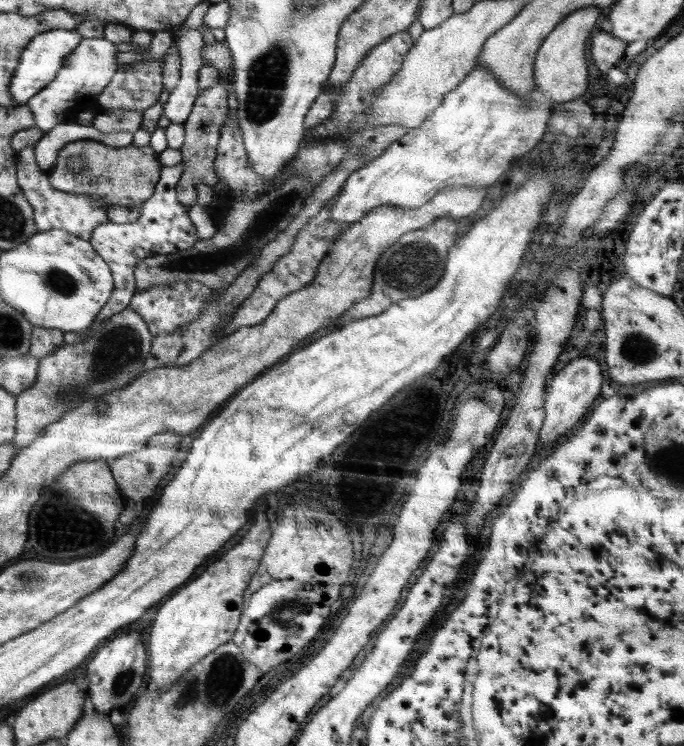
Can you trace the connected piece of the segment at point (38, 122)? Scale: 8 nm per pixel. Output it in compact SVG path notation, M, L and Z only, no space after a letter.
M103 36L95 39L83 38L72 54L64 59L64 65L56 73L56 78L28 100L26 106L32 112L33 126L48 133L57 125L67 122L79 109L94 109L98 105L100 93L110 83L119 66L115 60L116 52L115 44Z

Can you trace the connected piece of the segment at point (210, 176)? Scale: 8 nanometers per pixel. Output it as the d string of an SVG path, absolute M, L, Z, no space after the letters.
M222 83L200 92L196 97L195 104L188 119L183 123L185 129L185 142L179 149L184 162L183 172L176 188L176 199L178 203L190 207L197 201L196 185L199 183L214 183L219 181L219 177L214 172L214 160L220 139L220 131L225 122L226 114L229 110L227 98L231 89Z

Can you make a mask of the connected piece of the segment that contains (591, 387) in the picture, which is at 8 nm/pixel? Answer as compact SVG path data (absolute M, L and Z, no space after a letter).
M580 356L580 358L572 359L562 370L558 371L554 376L550 377L546 396L544 398L544 408L546 416L544 416L544 424L540 428L540 444L538 450L544 448L546 444L552 444L560 438L560 434L566 434L568 430L572 430L576 426L576 422L586 414L586 410L592 406L592 402L598 398L600 394L600 386L604 382L602 376L602 368L600 364L590 356Z

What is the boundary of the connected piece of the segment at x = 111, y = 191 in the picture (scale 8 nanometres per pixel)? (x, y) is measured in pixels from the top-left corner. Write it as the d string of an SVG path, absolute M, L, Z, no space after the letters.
M77 141L60 150L49 171L52 188L84 196L100 204L139 208L152 196L160 175L160 161L150 146L112 148L94 141Z

